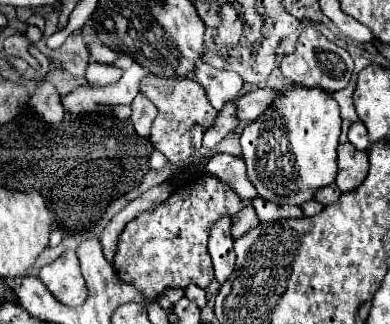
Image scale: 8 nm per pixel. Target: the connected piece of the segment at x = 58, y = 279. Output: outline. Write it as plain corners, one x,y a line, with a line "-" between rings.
67,250
55,262
39,270
39,278
49,288
49,292
65,306
79,306
87,298
87,286
79,270
79,260
75,250

